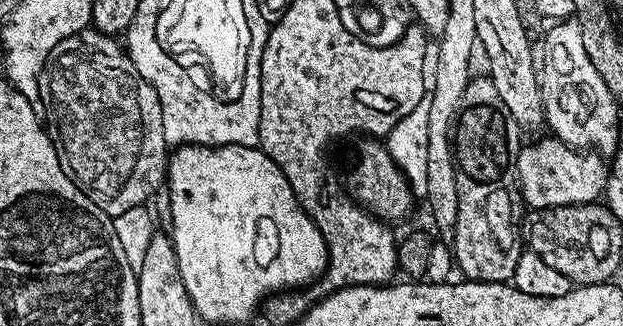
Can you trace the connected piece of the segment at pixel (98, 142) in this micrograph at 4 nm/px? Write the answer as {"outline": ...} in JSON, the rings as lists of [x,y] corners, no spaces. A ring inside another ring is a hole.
{"outline":[[[85,30],[74,34],[70,38],[66,38],[62,42],[58,42],[58,46],[54,46],[54,50],[50,54],[43,72],[40,74],[39,103],[41,109],[48,108],[48,116],[46,112],[46,124],[54,133],[54,140],[58,145],[60,154],[60,164],[63,166],[64,171],[88,195],[90,202],[94,202],[94,206],[98,206],[98,210],[102,210],[113,218],[121,216],[123,212],[130,210],[134,206],[148,204],[151,201],[151,196],[159,188],[162,188],[162,185],[165,183],[170,155],[170,145],[166,142],[166,134],[162,130],[162,106],[158,102],[158,94],[154,90],[154,86],[150,86],[150,82],[146,82],[146,78],[142,78],[142,74],[138,74],[138,70],[131,58],[128,57],[127,51],[121,45],[119,48],[116,43],[117,41],[113,37],[103,36],[101,32],[95,30]]]}

